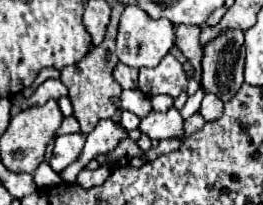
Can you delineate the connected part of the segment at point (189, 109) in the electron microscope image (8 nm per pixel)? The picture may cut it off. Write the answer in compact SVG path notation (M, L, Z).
M199 87L199 89L197 89L197 93L193 93L193 95L187 99L185 107L181 109L183 119L189 119L193 113L197 113L197 111L199 111L199 105L201 105L201 99L203 99L203 97L205 97L205 89L203 89L203 87Z

